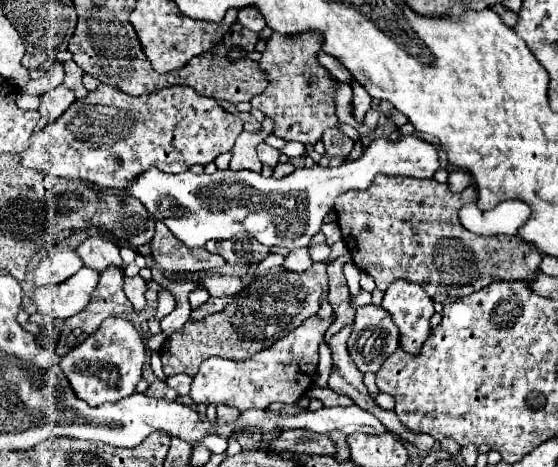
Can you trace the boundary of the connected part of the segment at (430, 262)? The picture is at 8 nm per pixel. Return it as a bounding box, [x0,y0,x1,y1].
[334,175,542,305]

